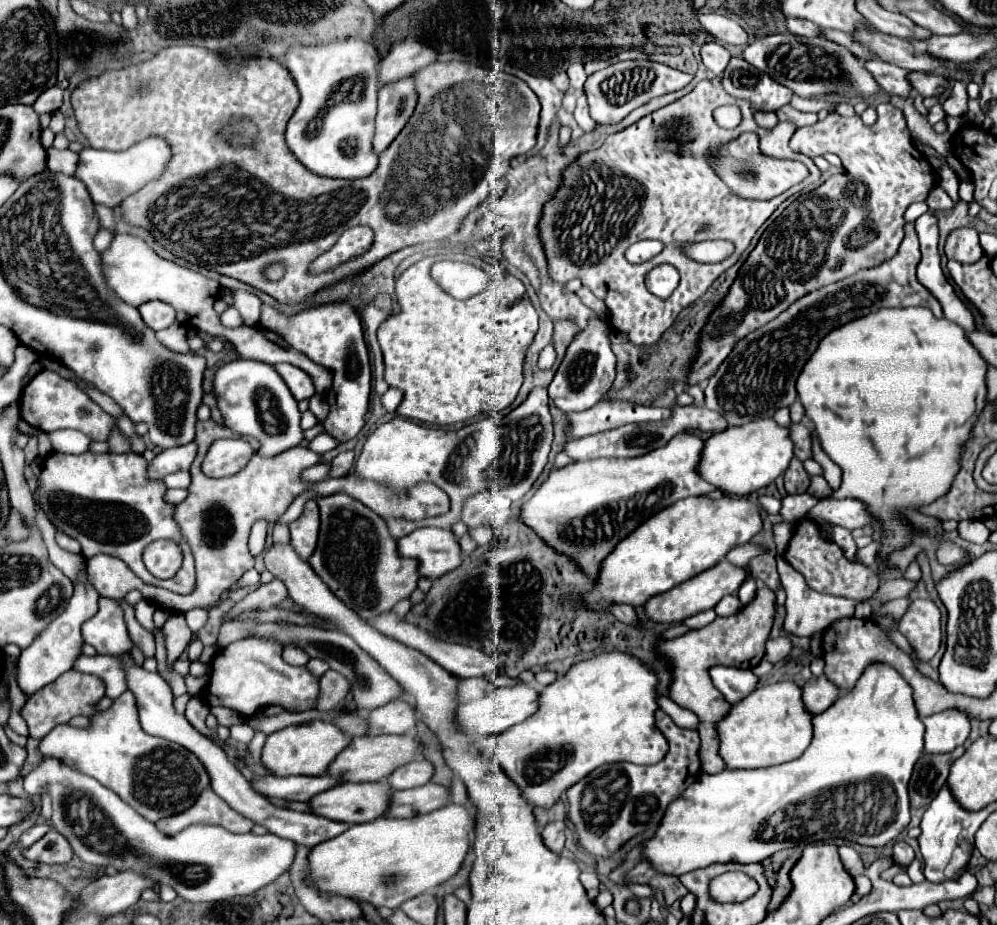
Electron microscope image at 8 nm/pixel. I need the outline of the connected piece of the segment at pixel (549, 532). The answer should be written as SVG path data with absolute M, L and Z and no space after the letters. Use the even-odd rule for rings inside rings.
M691 433L675 435L665 447L657 451L649 451L641 457L633 459L593 459L593 461L577 461L565 465L561 469L553 469L547 479L539 485L537 493L519 509L519 519L533 531L543 543L549 543L561 555L569 555L577 563L577 567L587 575L591 583L597 581L597 573L601 571L601 563L611 551L623 541L629 533L633 533L641 521L659 513L661 509L677 503L679 499L701 495L713 491L715 487L703 481L697 473L697 461L703 441ZM577 521L583 521L583 531L577 531Z

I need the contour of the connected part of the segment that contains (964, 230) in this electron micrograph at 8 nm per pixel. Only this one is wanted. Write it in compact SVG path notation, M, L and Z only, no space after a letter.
M961 227L947 235L945 241L945 255L947 259L959 263L975 263L981 259L981 245L977 231L973 227Z

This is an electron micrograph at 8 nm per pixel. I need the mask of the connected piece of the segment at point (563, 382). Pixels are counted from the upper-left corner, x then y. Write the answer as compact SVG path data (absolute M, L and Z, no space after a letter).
M583 329L569 343L565 357L559 363L559 369L549 385L549 397L553 399L555 407L559 407L563 413L587 411L595 403L599 403L603 395L611 389L615 381L615 367L617 367L617 359L611 351L611 343L595 341L595 329Z

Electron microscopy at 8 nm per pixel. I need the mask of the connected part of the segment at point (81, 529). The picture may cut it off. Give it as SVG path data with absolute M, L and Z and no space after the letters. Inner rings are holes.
M51 453L43 463L41 477L37 479L39 507L55 525L55 529L81 543L83 557L89 559L97 553L119 557L145 583L187 595L195 587L193 555L181 537L177 523L173 521L173 505L163 501L167 489L165 483L149 481L145 469L147 461L139 453ZM157 539L175 541L183 551L181 569L175 573L175 577L165 581L153 577L141 559L143 549Z

